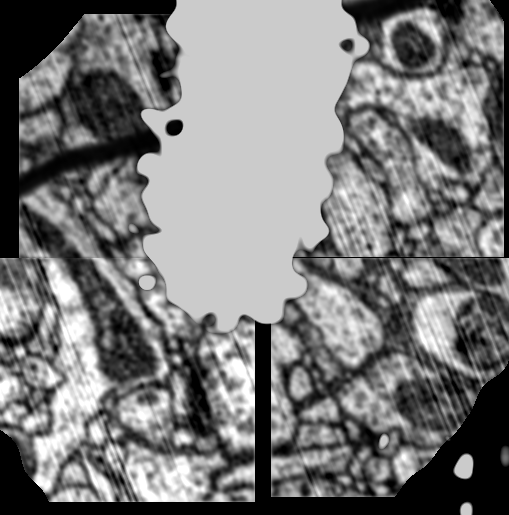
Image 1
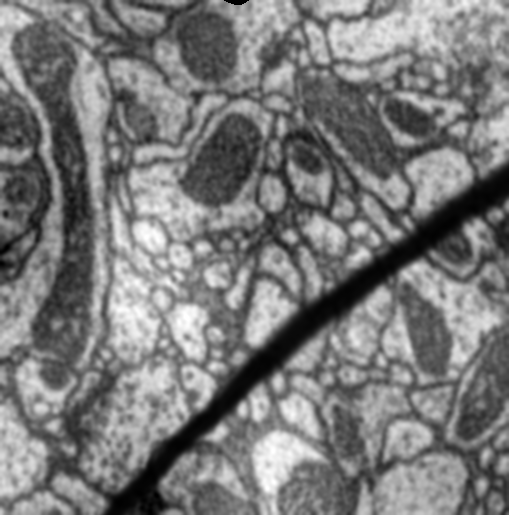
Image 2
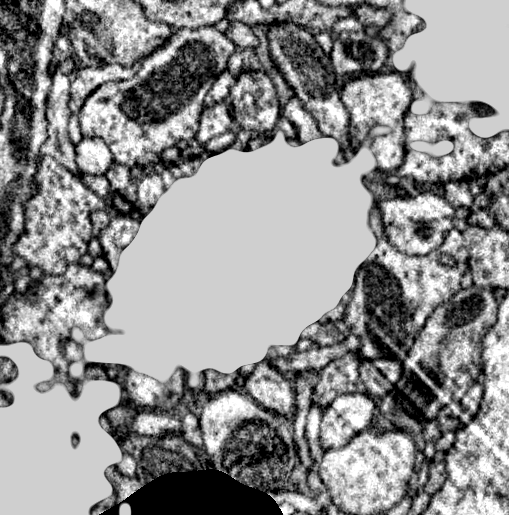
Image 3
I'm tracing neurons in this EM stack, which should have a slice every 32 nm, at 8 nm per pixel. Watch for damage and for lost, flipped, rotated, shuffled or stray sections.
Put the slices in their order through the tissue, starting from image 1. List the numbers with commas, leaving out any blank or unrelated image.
1, 2, 3

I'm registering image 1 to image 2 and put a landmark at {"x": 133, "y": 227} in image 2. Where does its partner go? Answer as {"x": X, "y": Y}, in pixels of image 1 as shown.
{"x": 133, "y": 251}

